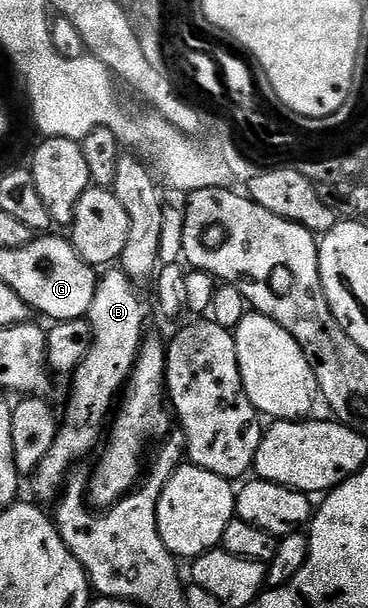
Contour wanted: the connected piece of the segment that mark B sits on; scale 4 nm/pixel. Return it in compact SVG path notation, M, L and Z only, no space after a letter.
M105 271L108 272L99 276L94 301L90 301L86 316L92 326L92 348L70 376L72 388L68 391L68 408L64 415L62 411L62 422L57 426L50 451L46 453L46 457L42 457L30 479L37 500L55 500L73 470L72 462L82 458L96 442L101 442L106 424L113 414L114 404L132 376L140 344L146 338L144 326L148 323L148 303L140 296L140 291L136 288L139 286L124 271Z

